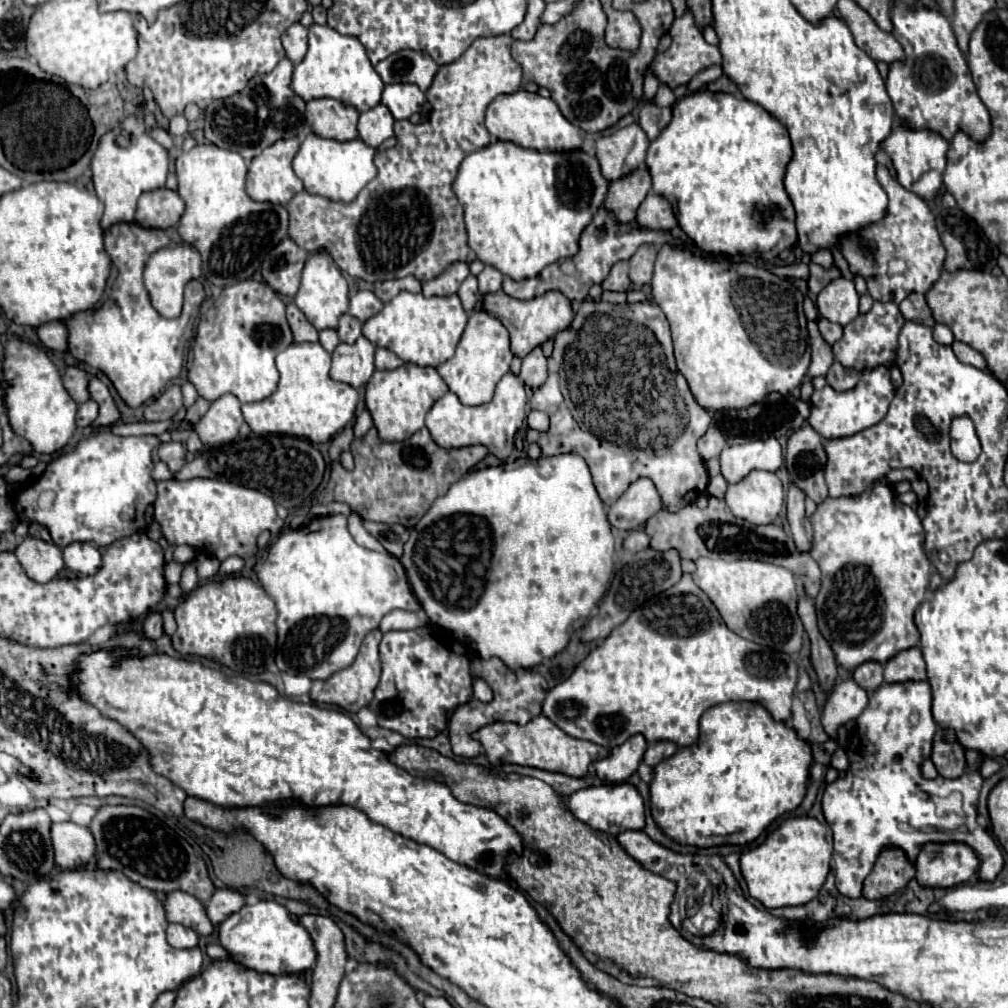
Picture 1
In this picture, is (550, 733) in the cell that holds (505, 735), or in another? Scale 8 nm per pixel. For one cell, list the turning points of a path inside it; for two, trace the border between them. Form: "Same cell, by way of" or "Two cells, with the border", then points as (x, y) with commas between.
Same cell, by way of (519, 736)

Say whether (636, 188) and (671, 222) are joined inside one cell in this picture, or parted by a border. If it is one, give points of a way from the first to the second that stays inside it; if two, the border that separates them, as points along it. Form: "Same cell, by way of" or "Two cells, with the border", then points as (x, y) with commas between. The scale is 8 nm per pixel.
Two cells, with the border (636, 219), (637, 209), (639, 209), (639, 205), (641, 205), (641, 203), (645, 200), (647, 193), (650, 190), (652, 190)

